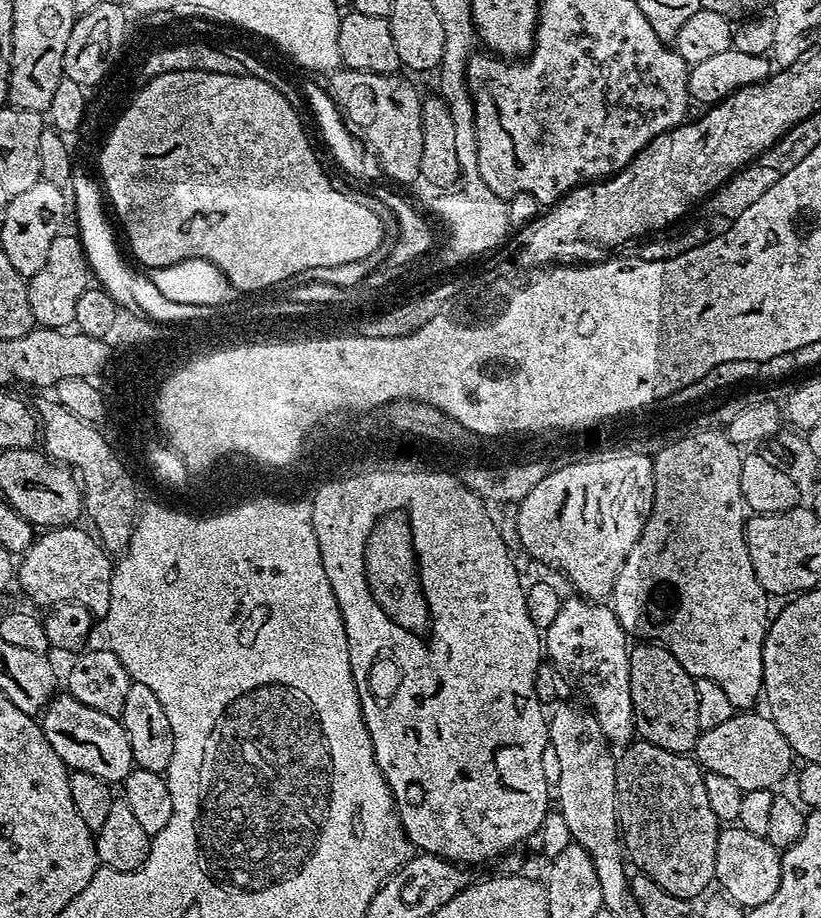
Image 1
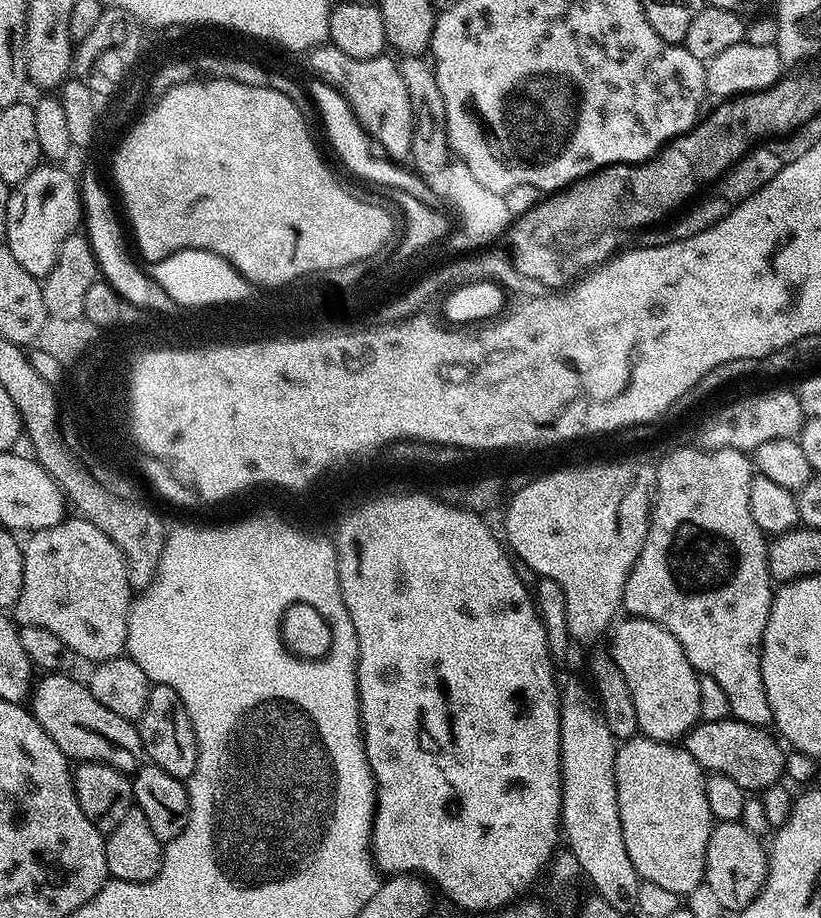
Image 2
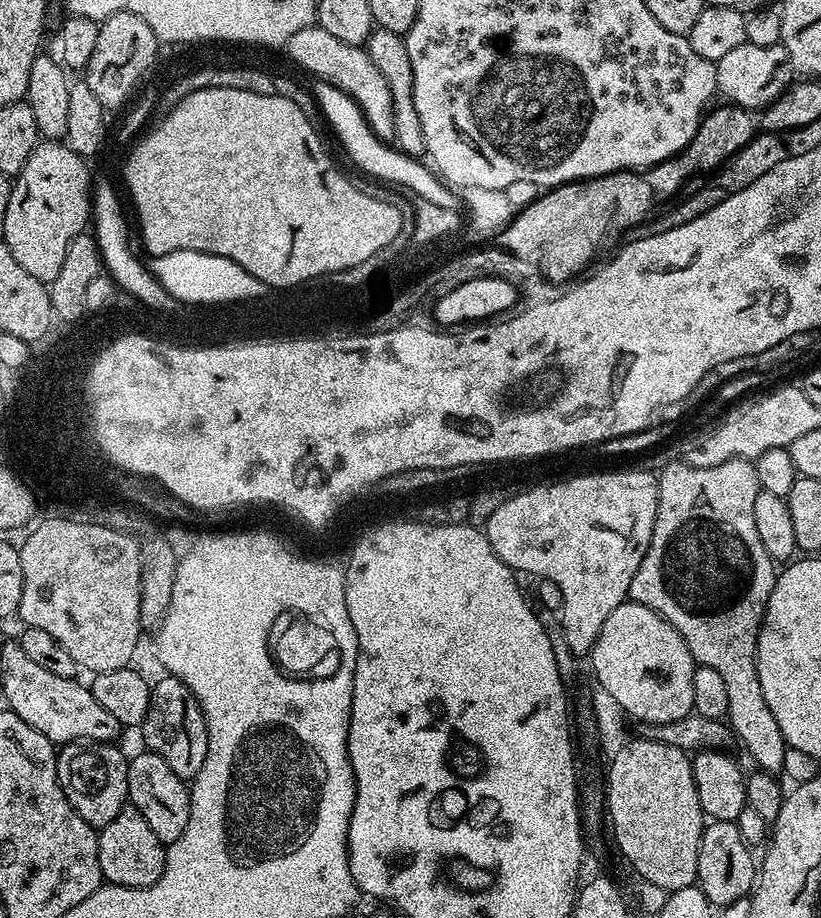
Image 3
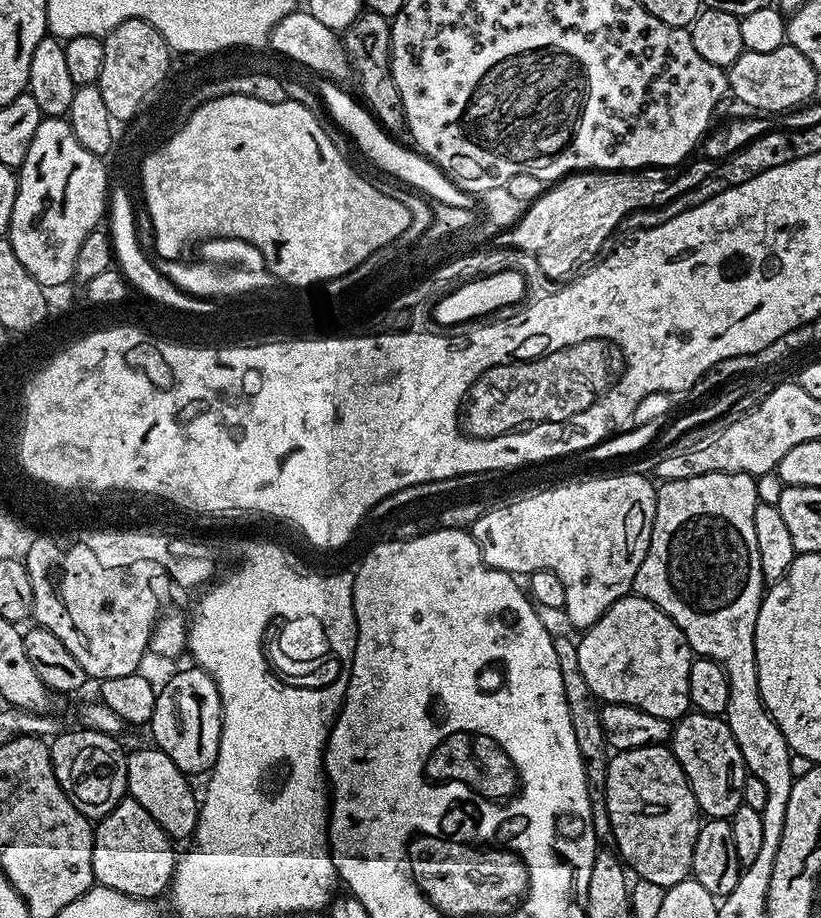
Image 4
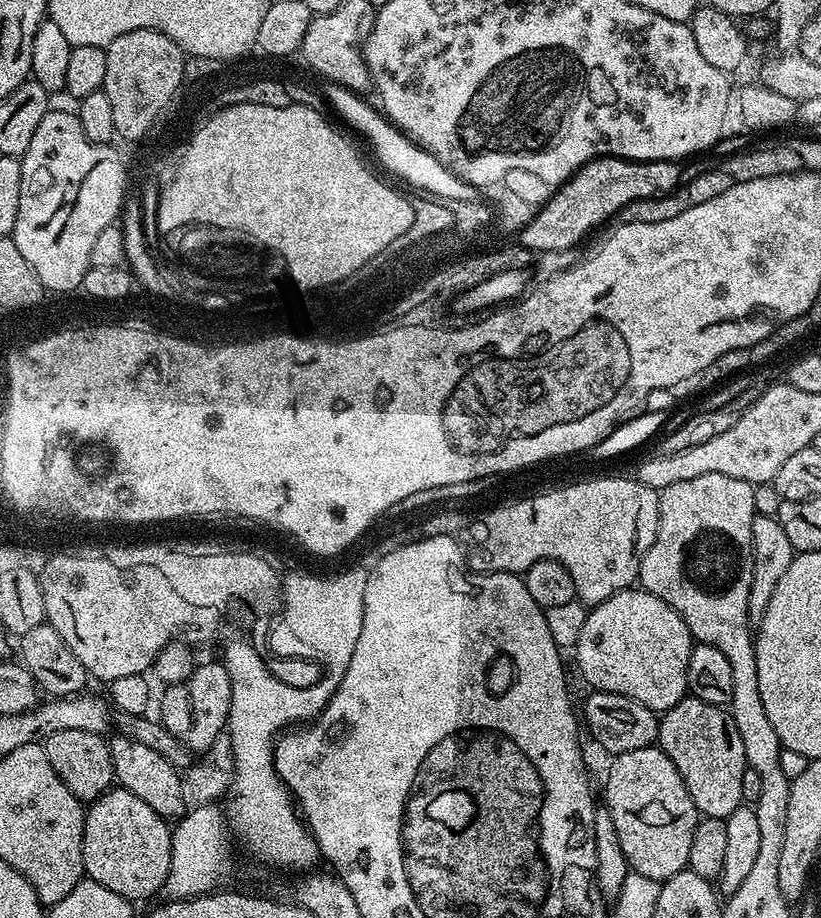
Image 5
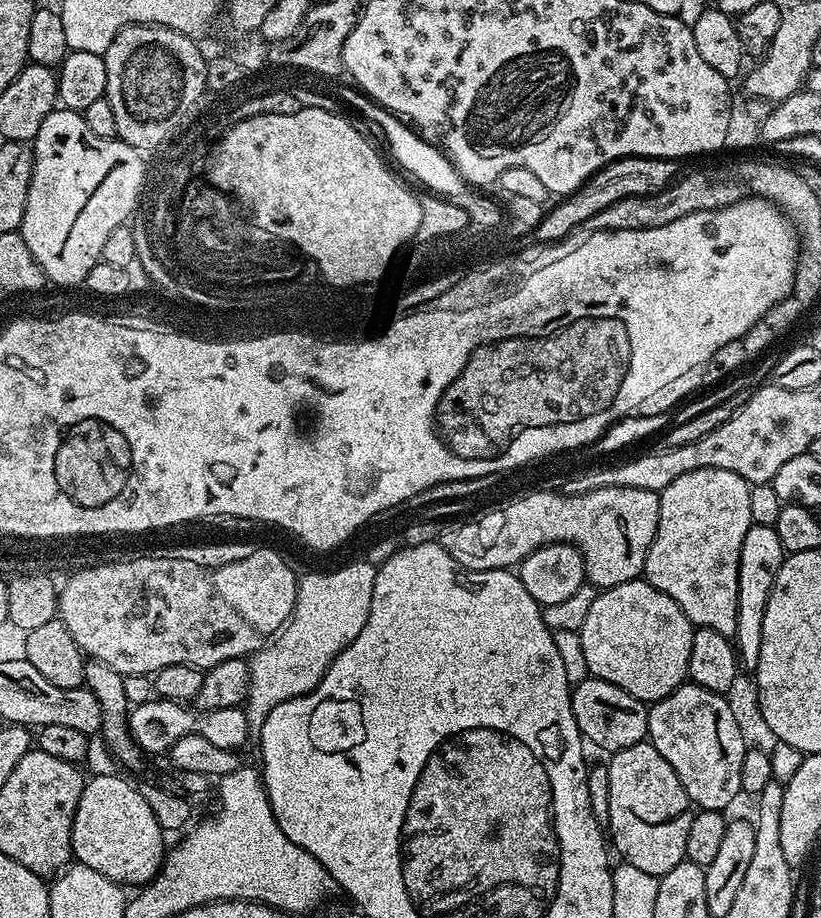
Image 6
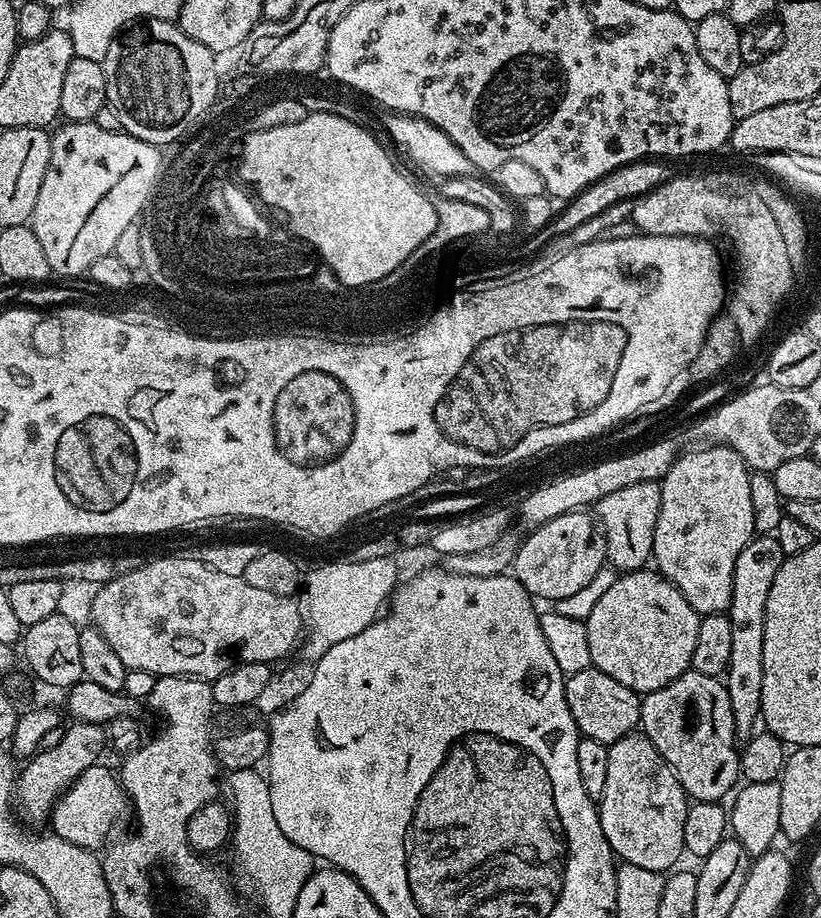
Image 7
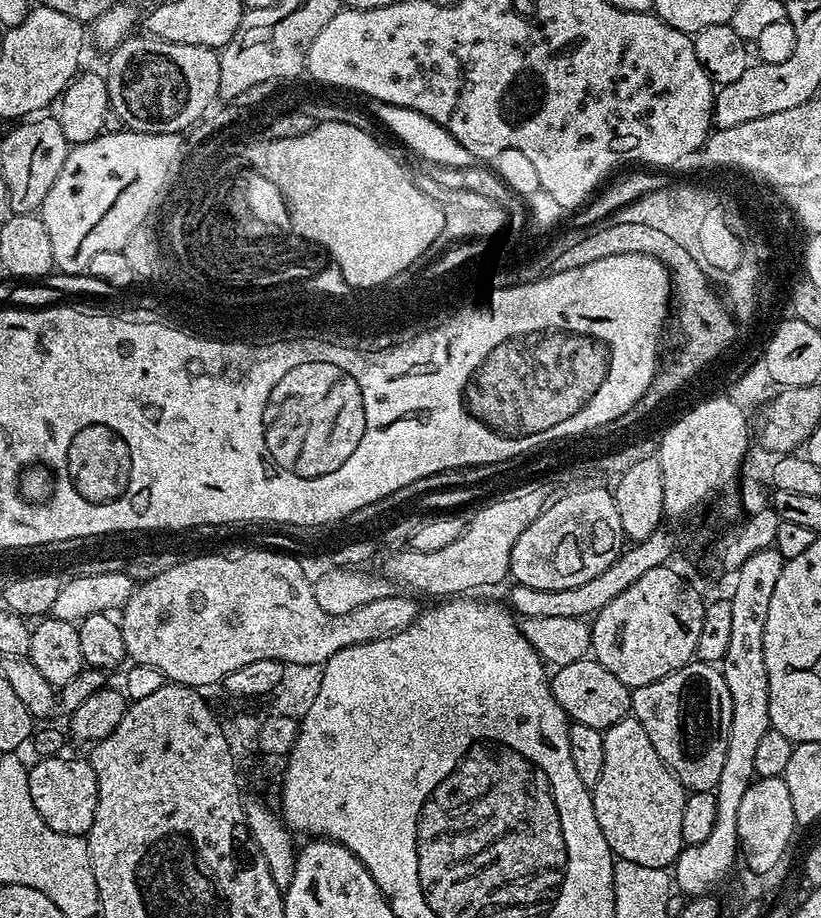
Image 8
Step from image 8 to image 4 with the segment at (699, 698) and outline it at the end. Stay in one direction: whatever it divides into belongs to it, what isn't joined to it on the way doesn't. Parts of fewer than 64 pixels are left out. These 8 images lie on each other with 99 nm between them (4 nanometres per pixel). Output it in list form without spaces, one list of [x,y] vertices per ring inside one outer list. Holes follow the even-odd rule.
[[[695,710],[675,721],[670,737],[670,747],[678,766],[690,782],[690,790],[698,802],[701,813],[713,820],[728,820],[738,811],[744,799],[742,786],[746,769],[742,750],[730,734],[730,726],[724,716],[711,716]]]

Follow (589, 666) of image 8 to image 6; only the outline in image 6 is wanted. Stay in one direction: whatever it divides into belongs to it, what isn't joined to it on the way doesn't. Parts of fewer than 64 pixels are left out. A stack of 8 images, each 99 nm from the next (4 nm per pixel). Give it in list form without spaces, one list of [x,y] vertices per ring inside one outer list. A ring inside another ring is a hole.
[[[587,678],[572,688],[572,709],[581,737],[605,754],[626,750],[626,746],[645,743],[648,734],[648,708],[638,698],[618,690],[605,680]]]

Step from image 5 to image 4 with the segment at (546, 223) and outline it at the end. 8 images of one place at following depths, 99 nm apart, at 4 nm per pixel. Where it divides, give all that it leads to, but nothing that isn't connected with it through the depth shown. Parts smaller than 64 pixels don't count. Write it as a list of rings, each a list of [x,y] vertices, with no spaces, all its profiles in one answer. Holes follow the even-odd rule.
[[[658,168],[589,170],[571,173],[564,179],[555,181],[534,203],[527,205],[521,211],[516,223],[499,233],[501,235],[499,243],[530,254],[530,258],[534,258],[534,262],[542,266],[542,274],[546,274],[553,282],[563,281],[577,270],[583,269],[589,262],[595,261],[605,251],[604,243],[611,238],[612,231],[619,224],[623,225],[627,221],[628,215],[653,207],[665,195],[663,192],[668,180],[664,176],[667,175]]]

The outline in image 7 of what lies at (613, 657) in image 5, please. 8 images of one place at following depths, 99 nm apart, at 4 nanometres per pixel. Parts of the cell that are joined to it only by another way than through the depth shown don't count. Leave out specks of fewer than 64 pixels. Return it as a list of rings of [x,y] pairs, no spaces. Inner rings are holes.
[[[637,570],[620,574],[614,586],[598,599],[586,621],[591,667],[602,670],[602,674],[610,674],[614,682],[622,682],[622,686],[637,694],[662,690],[662,686],[674,682],[674,678],[691,669],[700,618],[701,615],[694,610],[694,606],[682,598],[678,586],[671,584],[659,572]]]

